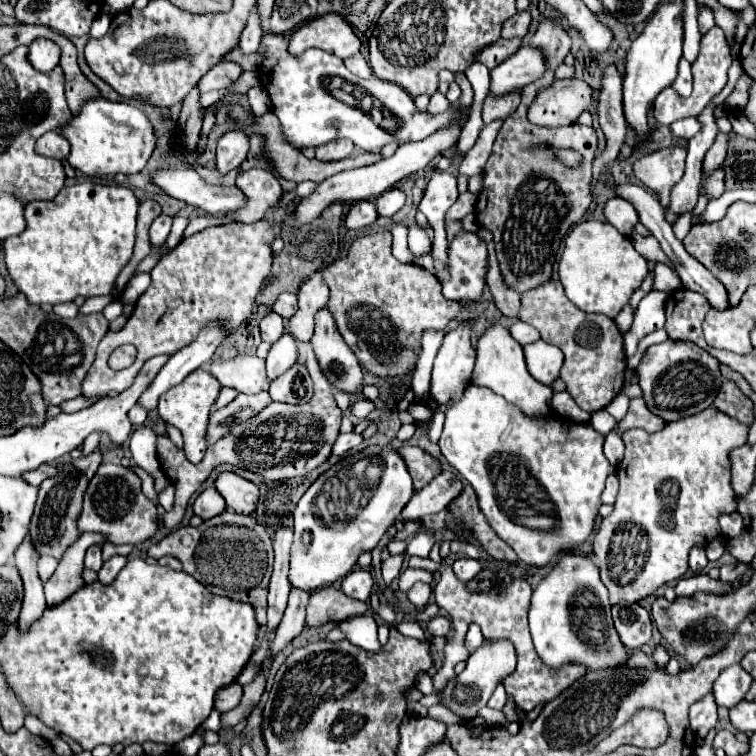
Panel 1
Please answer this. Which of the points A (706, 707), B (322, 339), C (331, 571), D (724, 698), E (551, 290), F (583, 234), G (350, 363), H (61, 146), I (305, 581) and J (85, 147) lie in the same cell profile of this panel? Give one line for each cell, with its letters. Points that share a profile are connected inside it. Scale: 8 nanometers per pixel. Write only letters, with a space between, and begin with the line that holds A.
A
B G
C I
D
E
F
H
J

